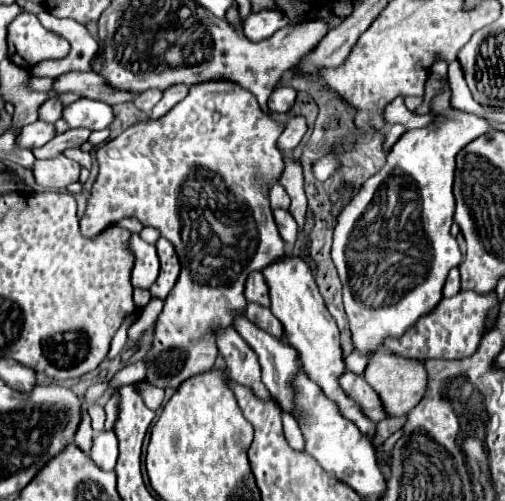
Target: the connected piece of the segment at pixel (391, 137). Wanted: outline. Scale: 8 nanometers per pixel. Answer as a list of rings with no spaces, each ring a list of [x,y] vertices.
[[[395,124],[385,132],[384,139],[384,151],[387,152],[391,149],[391,147],[398,141],[398,139],[404,134],[406,128],[400,124]]]

